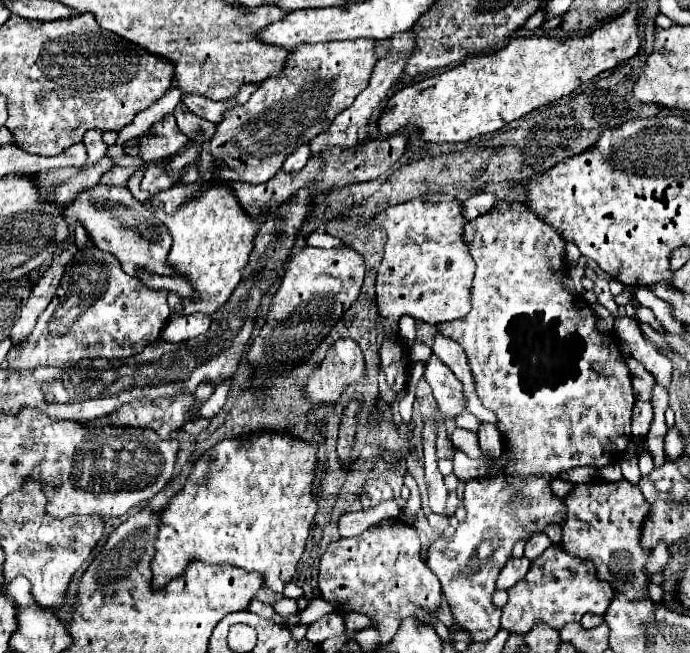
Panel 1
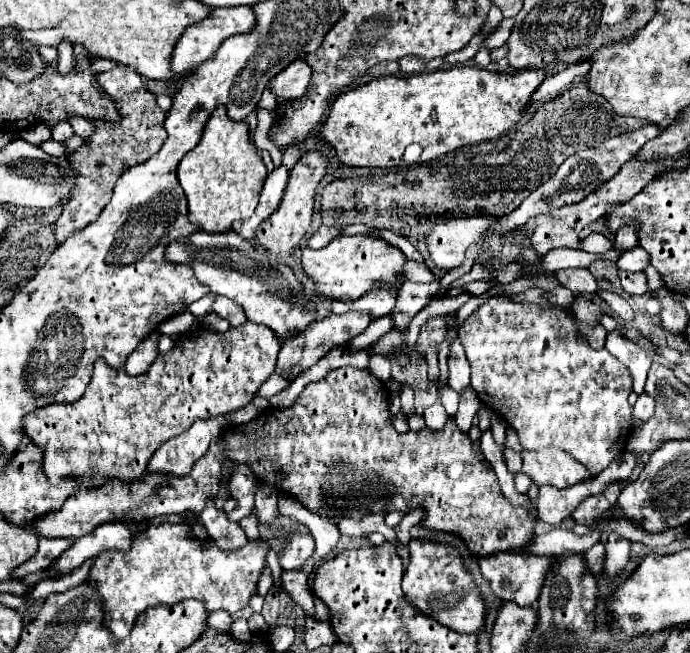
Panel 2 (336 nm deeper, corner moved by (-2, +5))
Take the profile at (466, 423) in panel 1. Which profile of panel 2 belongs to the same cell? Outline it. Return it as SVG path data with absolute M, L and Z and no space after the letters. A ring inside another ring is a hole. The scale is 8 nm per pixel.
M450 387L442 389L442 393L440 393L440 403L444 405L446 415L448 415L448 417L454 417L456 411L458 411L458 393L452 391Z

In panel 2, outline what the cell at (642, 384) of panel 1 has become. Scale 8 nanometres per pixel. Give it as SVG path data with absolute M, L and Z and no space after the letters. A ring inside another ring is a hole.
M642 393L638 397L638 401L634 403L634 409L632 409L632 417L634 419L640 419L640 421L646 421L650 419L654 413L654 399L650 399L650 395Z

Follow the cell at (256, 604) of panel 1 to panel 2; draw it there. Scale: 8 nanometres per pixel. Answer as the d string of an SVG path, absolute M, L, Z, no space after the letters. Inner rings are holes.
M214 611L208 615L206 619L206 627L208 629L216 629L216 631L228 631L232 625L232 617L226 615L226 611Z

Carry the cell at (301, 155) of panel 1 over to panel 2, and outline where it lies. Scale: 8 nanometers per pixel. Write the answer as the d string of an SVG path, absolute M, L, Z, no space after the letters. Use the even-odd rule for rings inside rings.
M282 165L278 169L274 169L266 181L264 181L264 187L262 187L262 193L260 193L260 203L256 207L256 215L260 219L266 219L270 217L270 213L274 213L280 205L280 199L284 195L284 187L286 187L286 179L288 179L288 169Z

